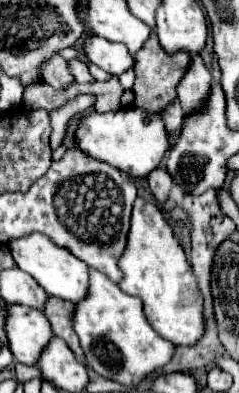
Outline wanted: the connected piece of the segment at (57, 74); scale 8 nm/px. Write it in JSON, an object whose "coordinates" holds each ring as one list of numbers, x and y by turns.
{"coordinates":[[53,57,53,61,49,61,49,65,45,65,45,81,53,87,53,89,65,89,71,85,71,73,69,73,69,63,63,57]]}

